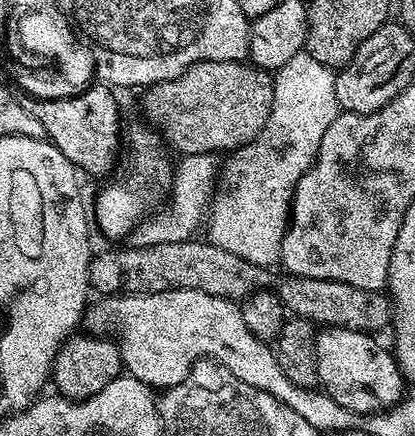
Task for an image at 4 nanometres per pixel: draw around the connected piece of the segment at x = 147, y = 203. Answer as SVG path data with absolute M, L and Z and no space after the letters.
M140 122L134 123L129 130L128 127L126 130L128 170L122 171L120 178L113 177L108 180L113 180L113 182L106 183L96 198L94 226L95 229L97 226L108 238L127 239L131 235L132 229L161 205L160 197L163 194L165 197L169 193L172 184L174 162L173 159L168 159L169 151L166 149L165 143L151 125Z

